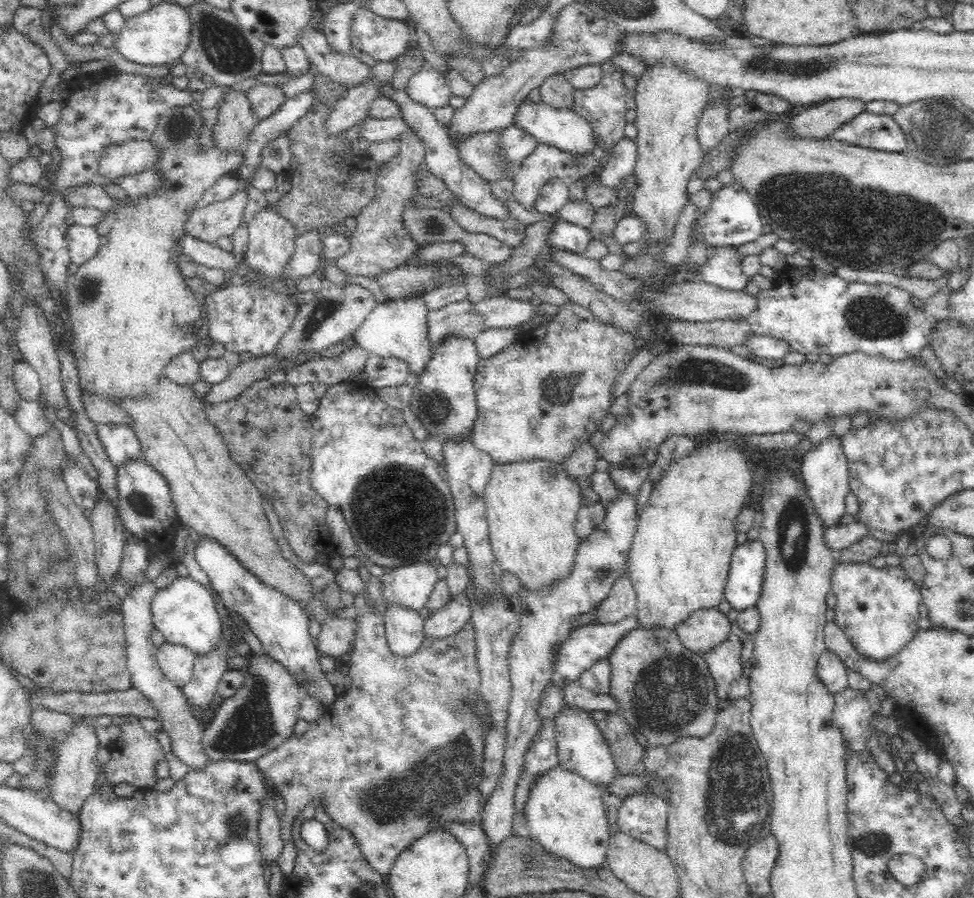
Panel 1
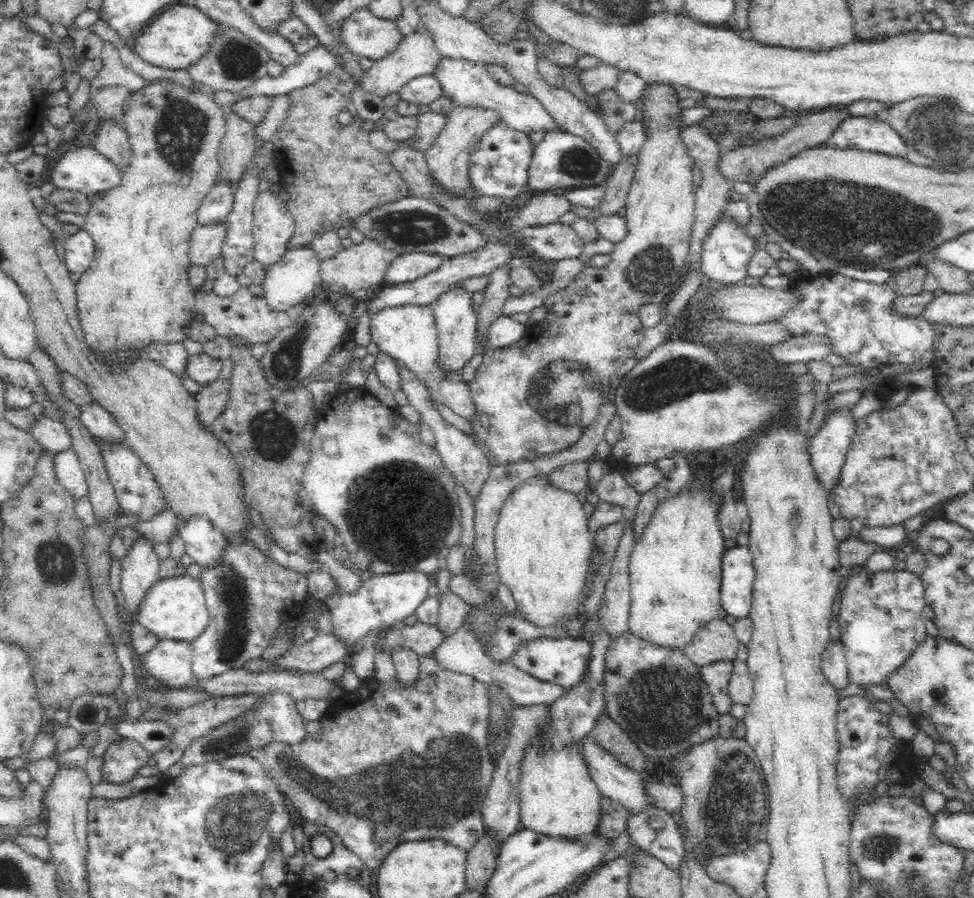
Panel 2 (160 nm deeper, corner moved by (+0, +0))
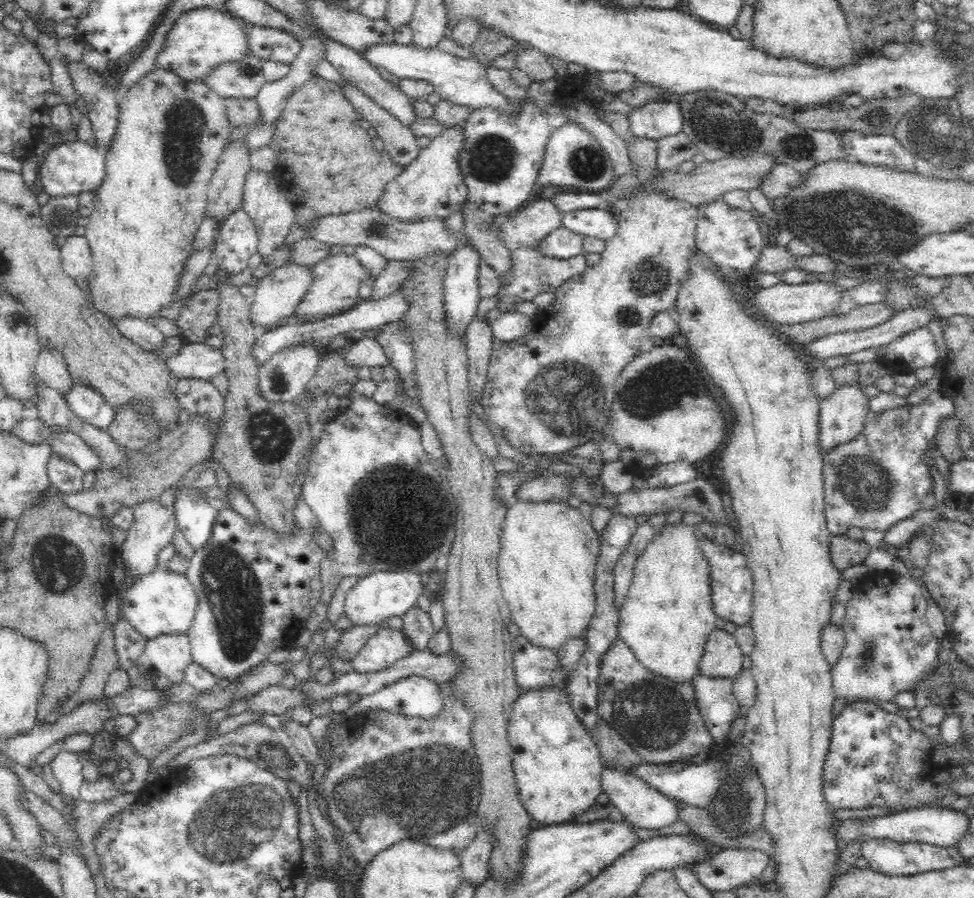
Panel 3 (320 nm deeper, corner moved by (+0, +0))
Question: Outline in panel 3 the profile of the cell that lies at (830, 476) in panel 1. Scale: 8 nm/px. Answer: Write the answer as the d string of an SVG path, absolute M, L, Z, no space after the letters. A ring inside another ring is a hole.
M860 380L840 386L833 394L820 400L819 440L824 453L850 441L863 429L865 416L871 411L869 400Z

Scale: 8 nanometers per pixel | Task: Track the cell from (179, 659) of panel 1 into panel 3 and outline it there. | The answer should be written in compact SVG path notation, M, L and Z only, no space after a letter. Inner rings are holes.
M186 632L184 634L162 634L156 638L147 639L142 654L127 670L130 687L165 690L169 688L169 685L183 681L183 670L192 659L191 642Z

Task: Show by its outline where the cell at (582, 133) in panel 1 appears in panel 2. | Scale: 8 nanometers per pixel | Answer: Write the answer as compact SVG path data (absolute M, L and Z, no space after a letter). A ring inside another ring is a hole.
M441 56L432 75L442 87L442 95L449 98L452 107L482 107L494 110L510 128L529 134L536 130L556 130L558 124L531 93L520 93L514 86L504 86L495 81L487 71L487 65L473 60Z

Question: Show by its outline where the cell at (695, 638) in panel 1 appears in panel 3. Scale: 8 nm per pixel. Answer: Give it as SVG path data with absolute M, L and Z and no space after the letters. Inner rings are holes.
M716 628L708 635L699 662L699 674L706 677L734 680L743 669L743 656L744 653L735 636L725 629Z

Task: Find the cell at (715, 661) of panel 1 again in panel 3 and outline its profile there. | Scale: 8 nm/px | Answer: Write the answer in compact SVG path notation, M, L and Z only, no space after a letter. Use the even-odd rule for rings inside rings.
M698 674L692 683L702 721L712 737L712 742L720 743L728 738L732 723L741 716L741 705L733 693L733 680Z

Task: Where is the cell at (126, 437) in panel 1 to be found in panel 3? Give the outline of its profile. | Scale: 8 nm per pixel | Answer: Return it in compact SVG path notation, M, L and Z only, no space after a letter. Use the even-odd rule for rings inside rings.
M74 381L63 396L70 410L85 423L105 430L114 418L114 407L90 385Z

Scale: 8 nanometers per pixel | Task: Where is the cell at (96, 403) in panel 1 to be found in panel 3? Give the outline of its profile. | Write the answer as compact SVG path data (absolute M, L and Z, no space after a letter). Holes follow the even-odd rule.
M41 346L33 370L45 386L60 390L62 394L73 386L74 381L67 370L64 356L58 350Z

